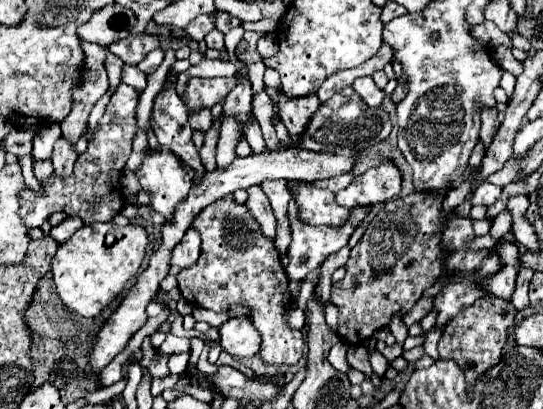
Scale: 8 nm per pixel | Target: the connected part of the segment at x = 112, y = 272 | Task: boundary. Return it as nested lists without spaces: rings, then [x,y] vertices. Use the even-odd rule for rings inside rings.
[[[114,222],[82,226],[70,240],[60,244],[52,258],[52,278],[62,302],[86,318],[100,312],[126,288],[128,280],[138,274],[148,248],[148,232],[140,224],[118,226]]]

